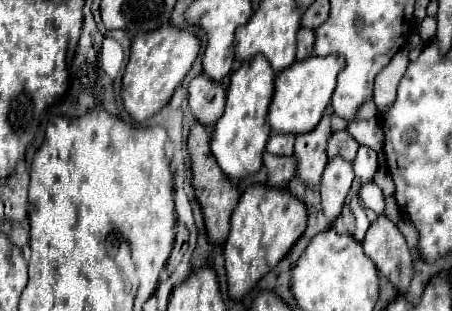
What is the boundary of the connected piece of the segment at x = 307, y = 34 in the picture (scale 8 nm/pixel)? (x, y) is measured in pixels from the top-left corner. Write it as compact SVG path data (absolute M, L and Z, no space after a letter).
M299 29L297 33L297 59L307 59L313 55L313 45L315 45L315 33L311 29Z

